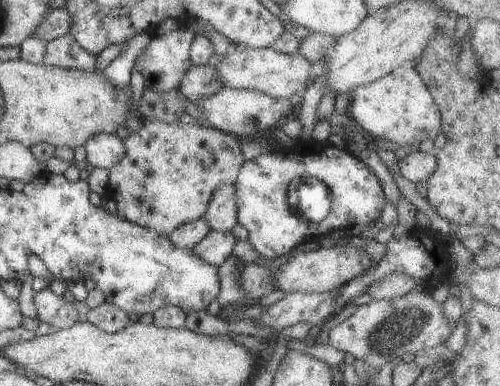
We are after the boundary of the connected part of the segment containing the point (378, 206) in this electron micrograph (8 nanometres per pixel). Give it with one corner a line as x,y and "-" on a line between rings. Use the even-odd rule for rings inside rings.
302,142
290,147
282,146
258,154
256,158
245,159
240,167
236,182
237,222
248,230
249,243
260,257
274,259
288,254
293,248
311,241
320,241
332,230
347,230
360,224
368,229
371,222
378,220
386,206
385,194
373,170
357,155
346,148
320,143

